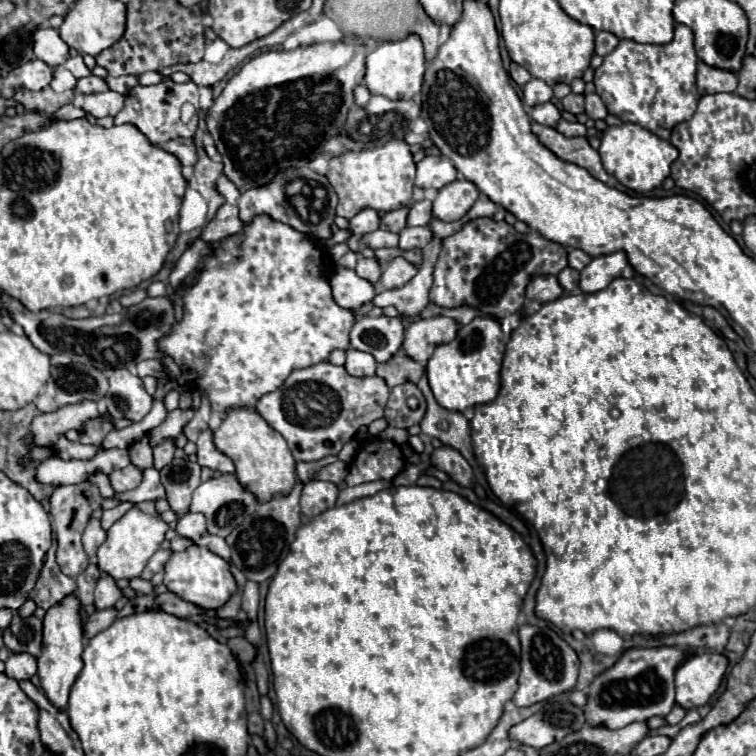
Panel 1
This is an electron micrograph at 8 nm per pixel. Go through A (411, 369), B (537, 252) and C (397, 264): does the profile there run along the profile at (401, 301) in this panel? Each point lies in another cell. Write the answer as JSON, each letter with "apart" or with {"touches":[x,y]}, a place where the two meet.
{"A":"apart","B":{"touches":[433,271]},"C":{"touches":[403,285]}}

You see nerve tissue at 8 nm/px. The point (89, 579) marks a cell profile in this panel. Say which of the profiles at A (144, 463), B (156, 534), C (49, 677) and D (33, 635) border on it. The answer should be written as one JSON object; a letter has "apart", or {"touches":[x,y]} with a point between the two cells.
{"A":"apart","B":{"touches":[97,567]},"C":{"touches":[78,598]},"D":"apart"}

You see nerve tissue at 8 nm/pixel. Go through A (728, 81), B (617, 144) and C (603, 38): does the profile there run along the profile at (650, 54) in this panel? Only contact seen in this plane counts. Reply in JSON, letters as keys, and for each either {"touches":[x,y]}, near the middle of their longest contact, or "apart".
{"A":{"touches":[696,79]},"B":{"touches":[640,126]},"C":{"touches":[613,49]}}

